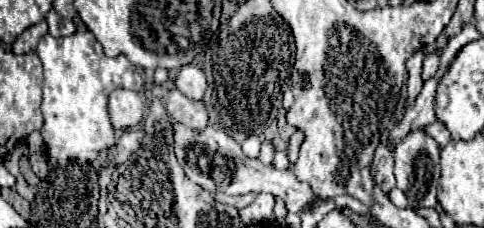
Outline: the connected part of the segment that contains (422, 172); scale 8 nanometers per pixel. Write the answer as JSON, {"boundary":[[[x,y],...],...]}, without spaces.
{"boundary":[[[423,129],[409,131],[401,143],[393,147],[395,157],[395,179],[397,187],[407,195],[409,207],[435,207],[437,205],[437,181],[439,181],[439,145]]]}

